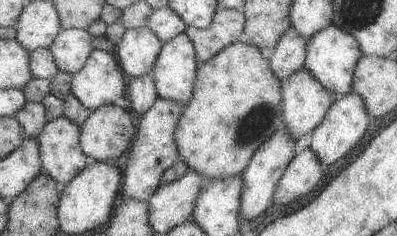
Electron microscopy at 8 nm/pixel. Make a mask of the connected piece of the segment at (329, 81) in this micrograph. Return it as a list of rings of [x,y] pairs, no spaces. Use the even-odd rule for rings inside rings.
[[[330,23],[316,31],[307,39],[306,53],[304,58],[304,69],[310,73],[332,97],[344,95],[349,91],[353,71],[358,59],[362,53],[354,41],[352,35],[344,33],[342,29],[338,29],[334,23]]]

